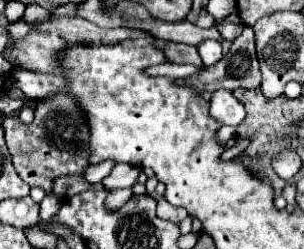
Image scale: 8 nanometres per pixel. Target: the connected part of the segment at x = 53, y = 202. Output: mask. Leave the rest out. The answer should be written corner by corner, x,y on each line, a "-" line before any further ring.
47,195
41,201
41,221
49,221
49,217
53,217
61,207
61,201
55,195

